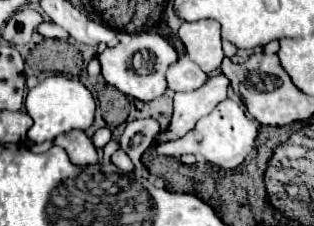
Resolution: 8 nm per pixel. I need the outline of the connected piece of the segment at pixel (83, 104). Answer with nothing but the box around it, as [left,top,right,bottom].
[25,74,97,142]

